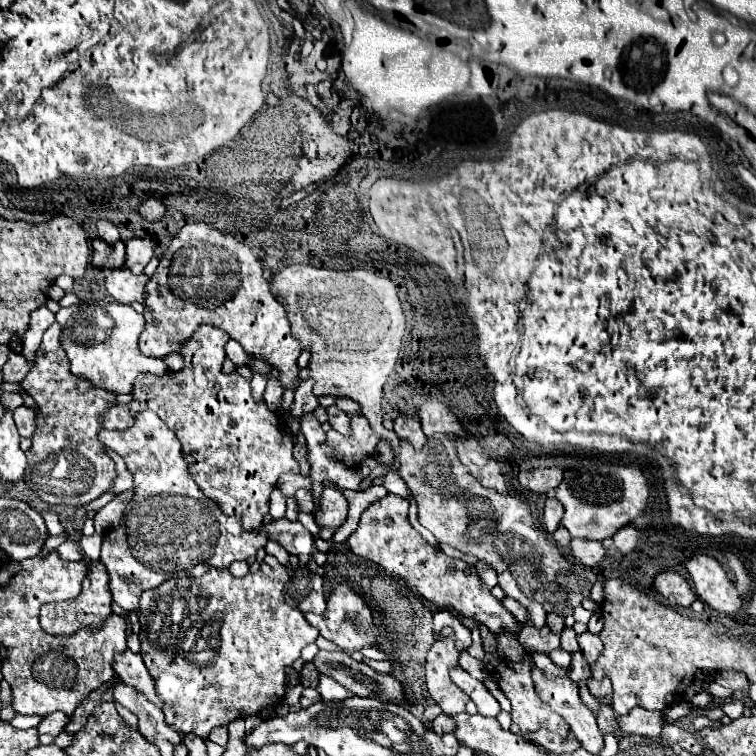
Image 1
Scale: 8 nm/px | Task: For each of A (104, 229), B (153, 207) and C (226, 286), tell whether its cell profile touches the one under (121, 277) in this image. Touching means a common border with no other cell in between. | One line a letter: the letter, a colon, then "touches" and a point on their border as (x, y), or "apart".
A: apart
B: apart
C: touches (145, 289)

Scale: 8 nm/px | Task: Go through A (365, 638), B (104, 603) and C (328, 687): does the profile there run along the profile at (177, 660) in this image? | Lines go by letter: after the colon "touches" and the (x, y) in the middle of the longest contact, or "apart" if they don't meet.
A: touches (311, 624)
B: apart
C: apart

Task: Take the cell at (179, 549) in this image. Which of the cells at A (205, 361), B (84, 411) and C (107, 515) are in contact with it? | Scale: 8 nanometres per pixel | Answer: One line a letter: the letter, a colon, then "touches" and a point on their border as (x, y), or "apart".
A: touches (194, 479)
B: touches (98, 439)
C: touches (122, 515)

